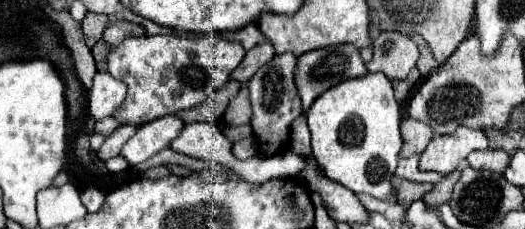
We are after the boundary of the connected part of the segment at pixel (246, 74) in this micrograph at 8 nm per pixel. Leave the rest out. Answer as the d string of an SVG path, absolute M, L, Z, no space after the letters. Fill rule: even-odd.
M269 41L257 45L253 49L249 49L245 53L243 61L239 63L239 67L231 73L231 79L237 81L237 83L241 83L241 85L245 85L257 73L259 67L263 67L267 61L273 59L273 55L275 55L275 49L273 49L273 45Z

